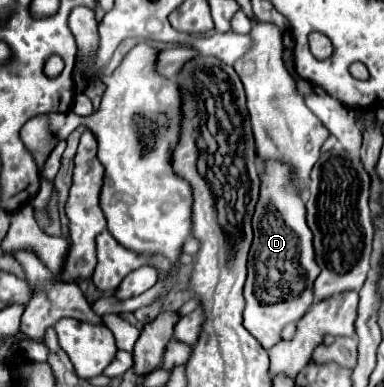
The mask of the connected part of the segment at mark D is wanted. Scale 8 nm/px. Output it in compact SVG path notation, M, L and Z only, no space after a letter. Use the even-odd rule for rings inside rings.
M277 161L265 163L261 171L261 195L253 215L255 239L249 251L249 275L245 283L245 329L265 347L271 349L283 337L285 325L299 321L313 305L313 281L319 265L313 253L313 235L305 223L305 203L295 191L287 189L289 167Z

